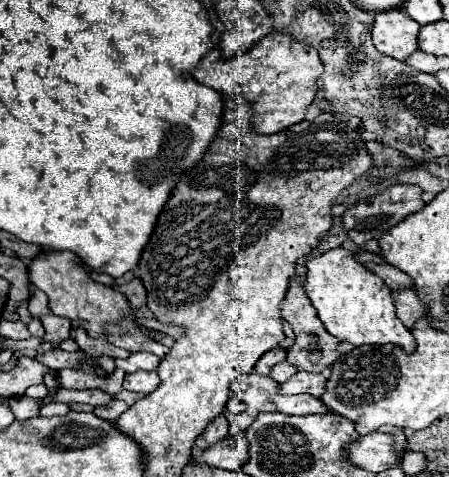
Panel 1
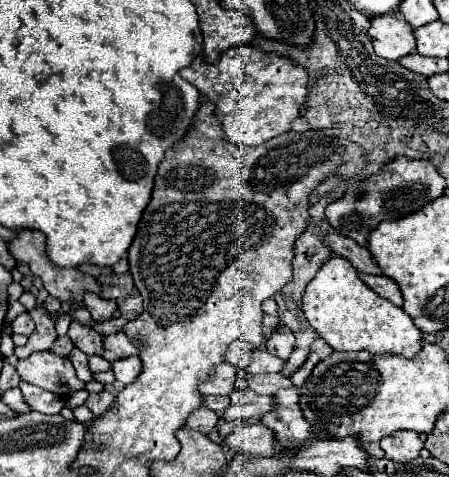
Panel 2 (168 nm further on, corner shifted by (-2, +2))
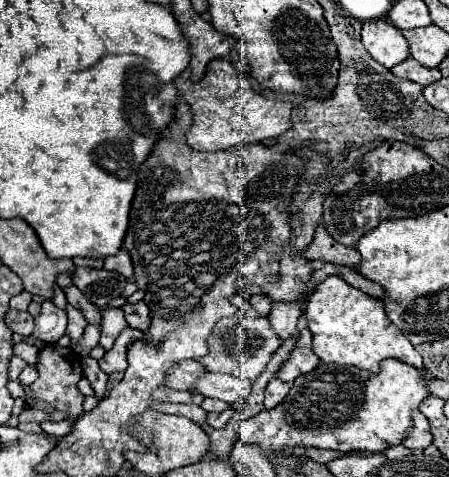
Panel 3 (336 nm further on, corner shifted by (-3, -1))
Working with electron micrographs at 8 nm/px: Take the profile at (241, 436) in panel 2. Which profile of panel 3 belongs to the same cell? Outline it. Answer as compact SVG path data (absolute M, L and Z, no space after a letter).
M393 358L381 362L379 374L369 374L367 370L359 370L355 366L319 364L313 372L303 374L291 382L291 390L281 404L277 404L271 410L261 410L257 416L241 421L238 424L238 438L259 444L265 452L293 448L293 446L305 446L305 448L315 446L339 452L351 452L351 450L385 452L389 446L401 444L411 434L413 424L409 414L429 394L425 384L427 380L421 378L413 366Z

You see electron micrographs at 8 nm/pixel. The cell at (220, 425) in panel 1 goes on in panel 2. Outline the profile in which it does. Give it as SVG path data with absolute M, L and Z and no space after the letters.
M200 407L188 417L186 427L194 429L194 431L200 431L204 435L210 435L216 429L216 423L218 423L218 415L208 407Z

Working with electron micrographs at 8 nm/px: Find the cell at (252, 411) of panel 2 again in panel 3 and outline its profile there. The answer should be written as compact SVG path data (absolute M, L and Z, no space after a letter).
M229 408L227 412L221 412L221 414L209 412L209 414L207 414L207 424L209 424L211 428L223 428L233 416L235 416L235 408Z

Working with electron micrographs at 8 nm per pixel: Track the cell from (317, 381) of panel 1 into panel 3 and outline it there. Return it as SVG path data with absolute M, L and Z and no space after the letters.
M203 374L195 386L195 392L211 398L219 398L227 404L237 402L239 398L245 398L251 392L251 382L247 378L233 378L231 374Z

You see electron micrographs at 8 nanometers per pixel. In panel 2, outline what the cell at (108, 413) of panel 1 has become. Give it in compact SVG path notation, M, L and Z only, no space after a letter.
M102 391L102 393L98 393L98 395L90 395L84 405L92 411L94 417L100 417L102 413L106 413L106 409L112 407L114 401L116 401L114 395L110 395L108 391Z

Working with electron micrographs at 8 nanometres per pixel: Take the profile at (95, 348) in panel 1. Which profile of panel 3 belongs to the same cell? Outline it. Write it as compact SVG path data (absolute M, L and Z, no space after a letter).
M67 304L65 310L67 310L67 328L65 328L65 334L71 340L79 340L83 336L83 330L85 330L87 322L85 322L83 314L77 308L73 308L71 304Z

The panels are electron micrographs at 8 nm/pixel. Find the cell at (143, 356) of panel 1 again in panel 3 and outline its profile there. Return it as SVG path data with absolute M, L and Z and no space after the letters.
M103 308L101 310L101 340L99 344L109 350L121 330L127 328L125 312L121 308Z

